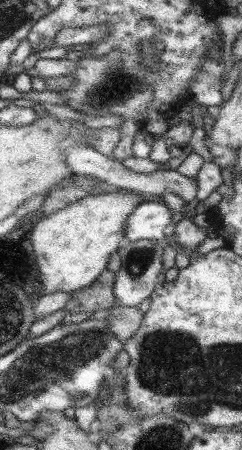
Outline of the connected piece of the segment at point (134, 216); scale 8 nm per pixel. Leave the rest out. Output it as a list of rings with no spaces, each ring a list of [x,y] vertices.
[[[160,199],[139,204],[125,222],[124,241],[164,240],[163,229],[173,225],[171,211]]]

